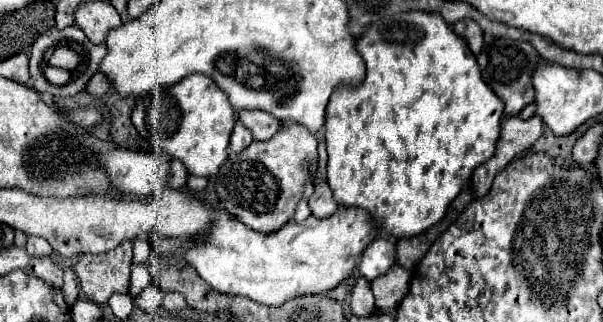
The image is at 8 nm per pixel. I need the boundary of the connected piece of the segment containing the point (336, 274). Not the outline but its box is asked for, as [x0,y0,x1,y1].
[151,206,375,306]

